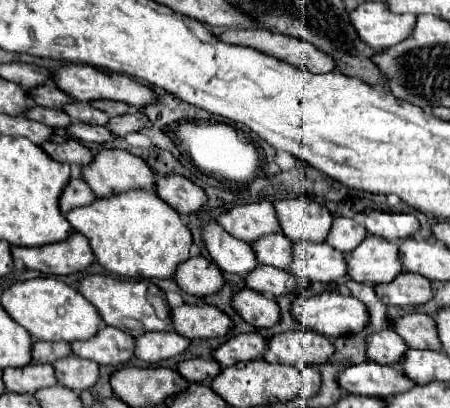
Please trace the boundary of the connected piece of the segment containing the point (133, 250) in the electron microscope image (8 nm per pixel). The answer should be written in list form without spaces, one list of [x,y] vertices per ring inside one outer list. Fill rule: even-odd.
[[[131,190],[113,198],[99,198],[89,206],[67,212],[67,220],[89,238],[97,262],[123,278],[173,278],[177,266],[191,256],[193,236],[189,228],[153,190]]]

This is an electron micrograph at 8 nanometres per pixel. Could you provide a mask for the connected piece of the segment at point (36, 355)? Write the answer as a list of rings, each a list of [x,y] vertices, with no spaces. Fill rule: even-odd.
[[[35,342],[33,344],[33,364],[53,364],[55,360],[59,360],[59,358],[63,358],[63,354],[55,354],[55,352],[51,352],[51,348],[53,348],[53,344],[51,342]]]

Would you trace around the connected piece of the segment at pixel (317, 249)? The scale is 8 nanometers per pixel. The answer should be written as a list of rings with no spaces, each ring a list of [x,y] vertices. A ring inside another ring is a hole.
[[[305,240],[297,242],[291,272],[297,278],[325,284],[349,278],[343,252],[331,248],[325,242],[323,244],[307,244]]]

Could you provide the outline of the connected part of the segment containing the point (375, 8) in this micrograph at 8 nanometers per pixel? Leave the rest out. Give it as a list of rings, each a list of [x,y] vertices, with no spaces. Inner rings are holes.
[[[365,2],[351,12],[351,24],[371,48],[387,48],[407,38],[415,26],[415,14],[387,12],[383,2]]]

